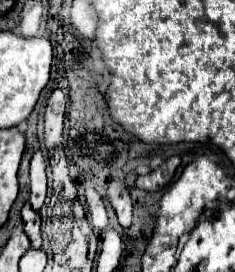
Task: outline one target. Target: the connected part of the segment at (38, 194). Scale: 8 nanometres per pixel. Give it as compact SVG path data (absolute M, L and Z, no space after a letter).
M34 152L30 162L30 204L38 212L46 198L46 162L42 152Z

